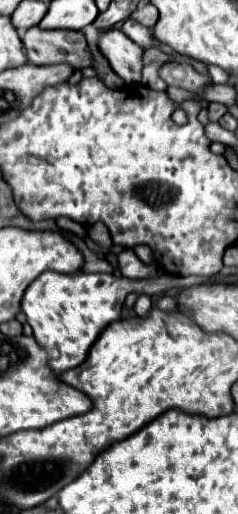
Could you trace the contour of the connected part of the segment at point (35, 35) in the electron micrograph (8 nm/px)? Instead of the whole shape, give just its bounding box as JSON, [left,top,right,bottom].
[22,27,92,69]

